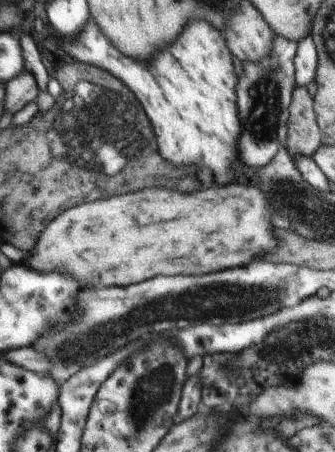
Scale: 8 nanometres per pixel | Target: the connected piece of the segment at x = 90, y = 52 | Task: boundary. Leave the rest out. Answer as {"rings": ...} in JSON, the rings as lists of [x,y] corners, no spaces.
{"rings":[[[92,18],[78,40],[61,40],[56,34],[55,37],[58,39],[59,48],[71,58],[112,72],[116,78],[122,78],[122,82],[126,82],[138,94],[150,120],[154,122],[158,144],[160,144],[159,150],[162,152],[160,155],[163,158],[172,160],[176,164],[194,162],[200,168],[206,166],[214,174],[216,184],[226,184],[232,178],[230,164],[241,158],[238,154],[239,139],[242,134],[241,118],[238,107],[234,106],[234,86],[238,84],[236,84],[232,58],[228,54],[229,48],[226,48],[222,33],[212,28],[206,20],[190,22],[190,30],[186,30],[186,34],[182,34],[182,38],[174,42],[174,46],[166,46],[166,50],[160,50],[152,58],[154,70],[150,70],[150,62],[134,62],[134,58],[128,58],[126,54],[122,54],[118,46],[114,46],[114,42],[106,34],[102,34],[100,26]]]}

